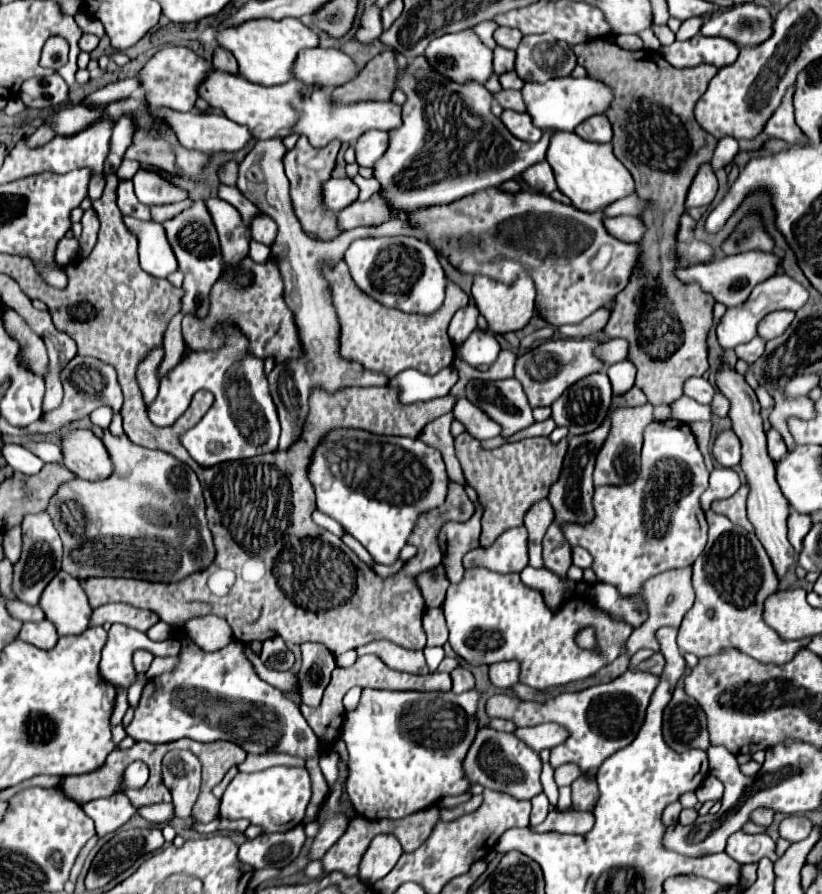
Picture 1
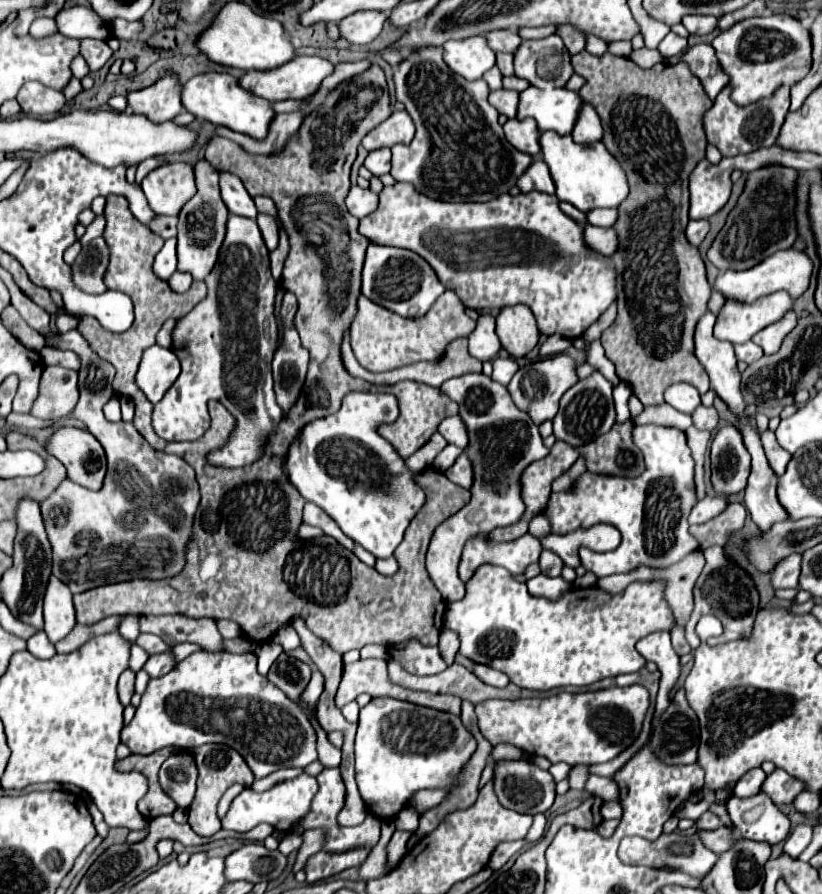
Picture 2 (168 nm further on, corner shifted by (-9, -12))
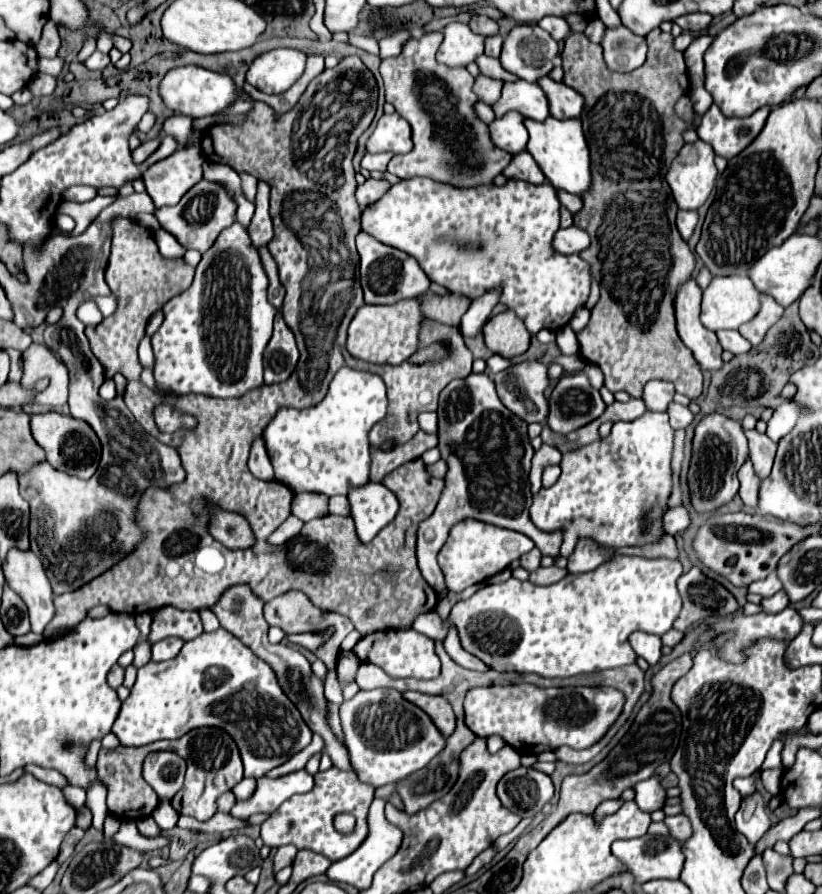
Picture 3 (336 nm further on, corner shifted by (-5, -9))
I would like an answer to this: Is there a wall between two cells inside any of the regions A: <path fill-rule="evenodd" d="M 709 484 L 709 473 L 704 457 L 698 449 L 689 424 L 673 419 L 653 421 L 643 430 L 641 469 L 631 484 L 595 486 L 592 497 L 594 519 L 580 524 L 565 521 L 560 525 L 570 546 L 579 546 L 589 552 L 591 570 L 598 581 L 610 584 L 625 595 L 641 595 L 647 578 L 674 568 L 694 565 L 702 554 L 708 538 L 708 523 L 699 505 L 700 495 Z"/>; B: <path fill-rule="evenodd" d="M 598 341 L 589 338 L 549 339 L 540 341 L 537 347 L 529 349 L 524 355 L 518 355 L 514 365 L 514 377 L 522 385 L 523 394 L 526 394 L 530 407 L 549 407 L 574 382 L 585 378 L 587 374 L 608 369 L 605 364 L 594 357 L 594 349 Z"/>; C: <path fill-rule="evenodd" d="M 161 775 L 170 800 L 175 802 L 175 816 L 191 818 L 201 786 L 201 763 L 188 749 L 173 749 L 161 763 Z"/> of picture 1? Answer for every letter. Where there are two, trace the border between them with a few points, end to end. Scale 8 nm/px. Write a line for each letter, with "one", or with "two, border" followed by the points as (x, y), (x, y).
A: one
B: one
C: one

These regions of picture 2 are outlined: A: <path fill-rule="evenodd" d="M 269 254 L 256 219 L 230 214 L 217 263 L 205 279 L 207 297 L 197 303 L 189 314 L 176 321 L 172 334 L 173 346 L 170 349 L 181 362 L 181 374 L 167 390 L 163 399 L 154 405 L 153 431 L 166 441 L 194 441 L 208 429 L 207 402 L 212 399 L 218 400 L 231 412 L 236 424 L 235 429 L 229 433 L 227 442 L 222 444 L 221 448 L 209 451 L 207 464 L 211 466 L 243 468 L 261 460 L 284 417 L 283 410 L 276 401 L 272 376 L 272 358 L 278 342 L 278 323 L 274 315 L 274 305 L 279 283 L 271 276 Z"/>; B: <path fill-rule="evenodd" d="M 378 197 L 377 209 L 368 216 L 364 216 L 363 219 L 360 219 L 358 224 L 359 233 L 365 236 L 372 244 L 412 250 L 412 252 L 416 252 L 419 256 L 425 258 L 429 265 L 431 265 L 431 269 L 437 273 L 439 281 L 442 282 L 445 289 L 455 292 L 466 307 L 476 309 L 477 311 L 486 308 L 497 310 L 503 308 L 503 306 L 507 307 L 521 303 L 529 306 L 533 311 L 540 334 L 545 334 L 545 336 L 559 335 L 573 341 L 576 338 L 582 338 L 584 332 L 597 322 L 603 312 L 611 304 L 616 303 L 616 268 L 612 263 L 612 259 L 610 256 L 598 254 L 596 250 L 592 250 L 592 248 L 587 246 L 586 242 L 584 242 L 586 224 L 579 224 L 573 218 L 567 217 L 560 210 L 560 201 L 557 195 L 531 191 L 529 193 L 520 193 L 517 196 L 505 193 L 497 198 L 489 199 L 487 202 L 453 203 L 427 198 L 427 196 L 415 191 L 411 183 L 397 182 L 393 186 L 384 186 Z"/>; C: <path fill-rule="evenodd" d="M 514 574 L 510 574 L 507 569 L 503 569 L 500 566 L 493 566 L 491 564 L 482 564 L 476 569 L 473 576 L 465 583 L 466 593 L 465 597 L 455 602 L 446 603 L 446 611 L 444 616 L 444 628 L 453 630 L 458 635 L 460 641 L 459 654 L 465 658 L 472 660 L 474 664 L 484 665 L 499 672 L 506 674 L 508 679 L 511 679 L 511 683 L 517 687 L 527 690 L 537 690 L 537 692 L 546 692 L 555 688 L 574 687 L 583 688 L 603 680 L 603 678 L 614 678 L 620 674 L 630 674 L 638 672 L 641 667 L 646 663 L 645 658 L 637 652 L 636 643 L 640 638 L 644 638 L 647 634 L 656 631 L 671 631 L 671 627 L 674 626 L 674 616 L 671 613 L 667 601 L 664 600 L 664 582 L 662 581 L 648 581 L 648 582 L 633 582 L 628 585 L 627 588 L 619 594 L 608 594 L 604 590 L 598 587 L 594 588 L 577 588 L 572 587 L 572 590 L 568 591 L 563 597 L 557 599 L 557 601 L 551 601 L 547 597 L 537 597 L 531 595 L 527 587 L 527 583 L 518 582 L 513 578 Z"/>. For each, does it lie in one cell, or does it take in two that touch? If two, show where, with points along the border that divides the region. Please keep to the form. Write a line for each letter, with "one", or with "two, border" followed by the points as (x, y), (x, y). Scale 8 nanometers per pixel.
A: one
B: one
C: one

